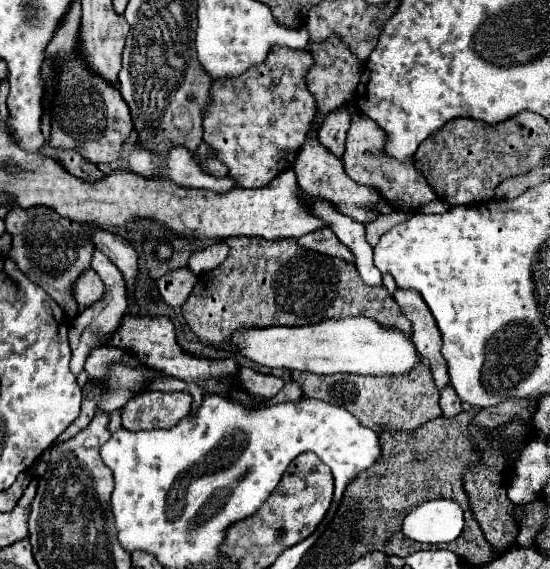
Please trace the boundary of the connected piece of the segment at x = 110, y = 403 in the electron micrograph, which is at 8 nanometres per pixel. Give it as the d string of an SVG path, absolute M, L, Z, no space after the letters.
M112 364L108 380L94 384L88 382L82 390L82 408L76 422L71 424L55 443L63 442L75 436L90 422L96 410L110 414L116 408L122 408L134 394L138 394L156 372L148 368L130 368L124 364Z

